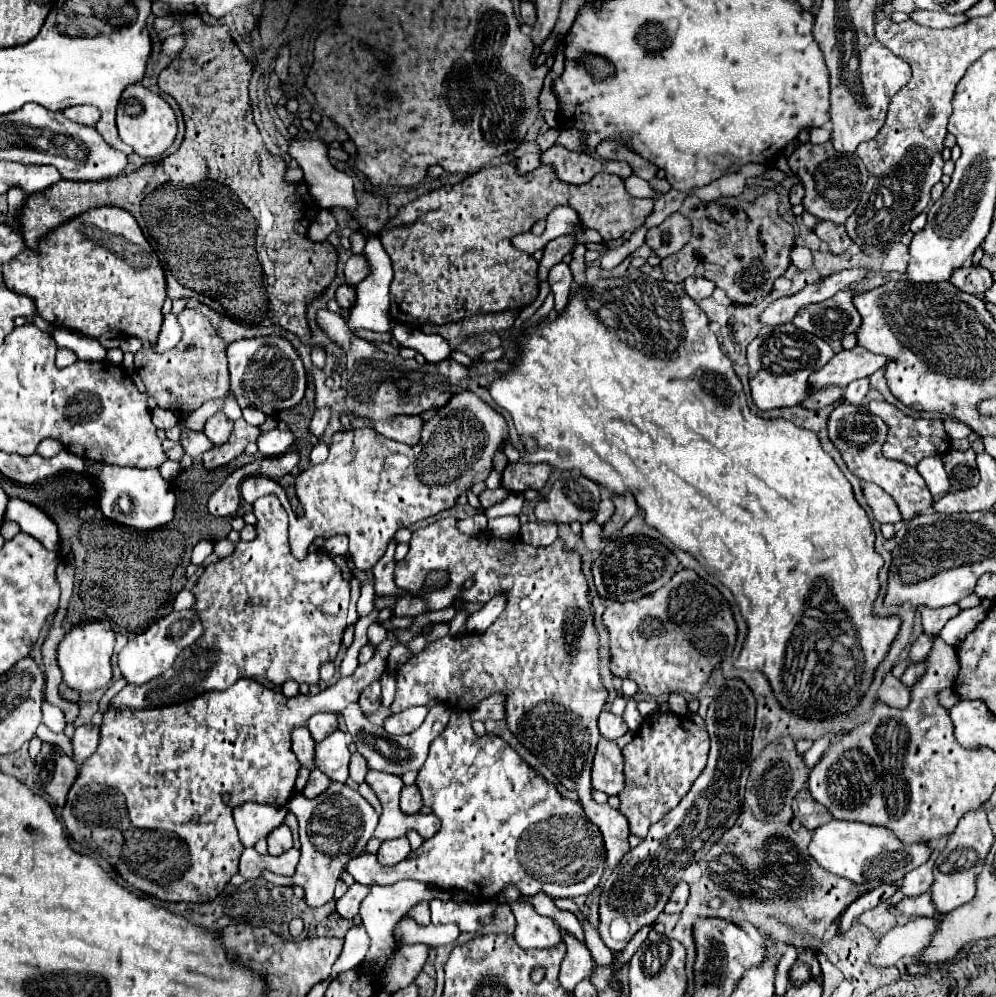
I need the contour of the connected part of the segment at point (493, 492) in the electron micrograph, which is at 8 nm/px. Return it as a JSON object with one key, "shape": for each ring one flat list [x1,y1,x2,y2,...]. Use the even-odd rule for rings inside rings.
{"shape":[[497,487,497,489,485,489,485,491,479,495,479,501,481,501,481,505,487,509,487,507,503,501,505,497,507,497,507,489]]}

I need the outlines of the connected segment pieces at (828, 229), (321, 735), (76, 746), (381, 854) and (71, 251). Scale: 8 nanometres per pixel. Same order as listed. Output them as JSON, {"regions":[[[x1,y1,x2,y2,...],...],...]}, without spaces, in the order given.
{"regions":[[[819,221,815,225,815,233,819,235,819,239,829,243,831,253,835,253,835,255,847,251,847,247,851,245,851,237,847,235,845,227,843,225,835,225,833,221]],[[317,713,307,721,307,727,313,739,319,743,337,729,337,715,335,713]],[[79,725,75,729,75,735,73,735,73,759,77,763,83,763,87,757,91,757,95,753,99,745,99,727,95,725]],[[399,837,399,839,385,841,379,847,377,857,379,857,379,863,381,865,397,865,399,861,403,861,409,855,409,851,411,851,409,839,407,837]],[[119,207,91,209,89,213,67,221,39,241,39,253,31,253,27,249,11,263,5,263,3,275,7,287,33,297,37,303,37,313,55,327,67,327,95,339,109,331,151,343,155,343,159,337,163,323,161,307,167,295,165,271,137,221]]]}

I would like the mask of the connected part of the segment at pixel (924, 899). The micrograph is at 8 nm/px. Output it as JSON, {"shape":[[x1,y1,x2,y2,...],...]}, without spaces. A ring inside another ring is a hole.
{"shape":[[925,891,917,897,903,897,895,903,895,909,907,917,915,917,915,915,923,915,923,917,935,917,937,911,933,907,931,901,931,891]]}

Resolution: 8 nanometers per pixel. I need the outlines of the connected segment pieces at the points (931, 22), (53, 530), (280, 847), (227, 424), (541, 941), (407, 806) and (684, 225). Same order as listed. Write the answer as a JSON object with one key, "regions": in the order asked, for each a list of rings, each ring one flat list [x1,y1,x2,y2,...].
{"regions":[[[913,11,909,13,909,19,925,25,925,27,933,27,933,29,945,29,945,27,955,27,967,21,965,15,947,15,947,13,935,13,935,11]],[[17,499,9,500,5,511,5,521,17,523,23,533,39,539,47,549,55,551,59,548,60,537,57,525,39,507,35,507,29,502]],[[281,823,277,829,273,829,267,837,267,843,269,843,269,853,271,855,281,855,285,853,287,849,293,847,293,835,291,835,291,829]],[[223,411,215,413,215,415,209,417,207,423,205,423,205,435,207,435,215,445,223,445,223,443,229,439,231,431,233,431,233,421,231,421]],[[511,903,517,917,515,941,523,949,543,949,555,947,561,941,561,929,549,917,541,917,529,903]],[[405,785,401,791,401,809,403,813,417,813,423,807,421,797,419,797,419,787,413,785]],[[681,213,669,215,661,225,647,231,647,245,657,257,669,257,677,253,691,239,691,221]]]}

